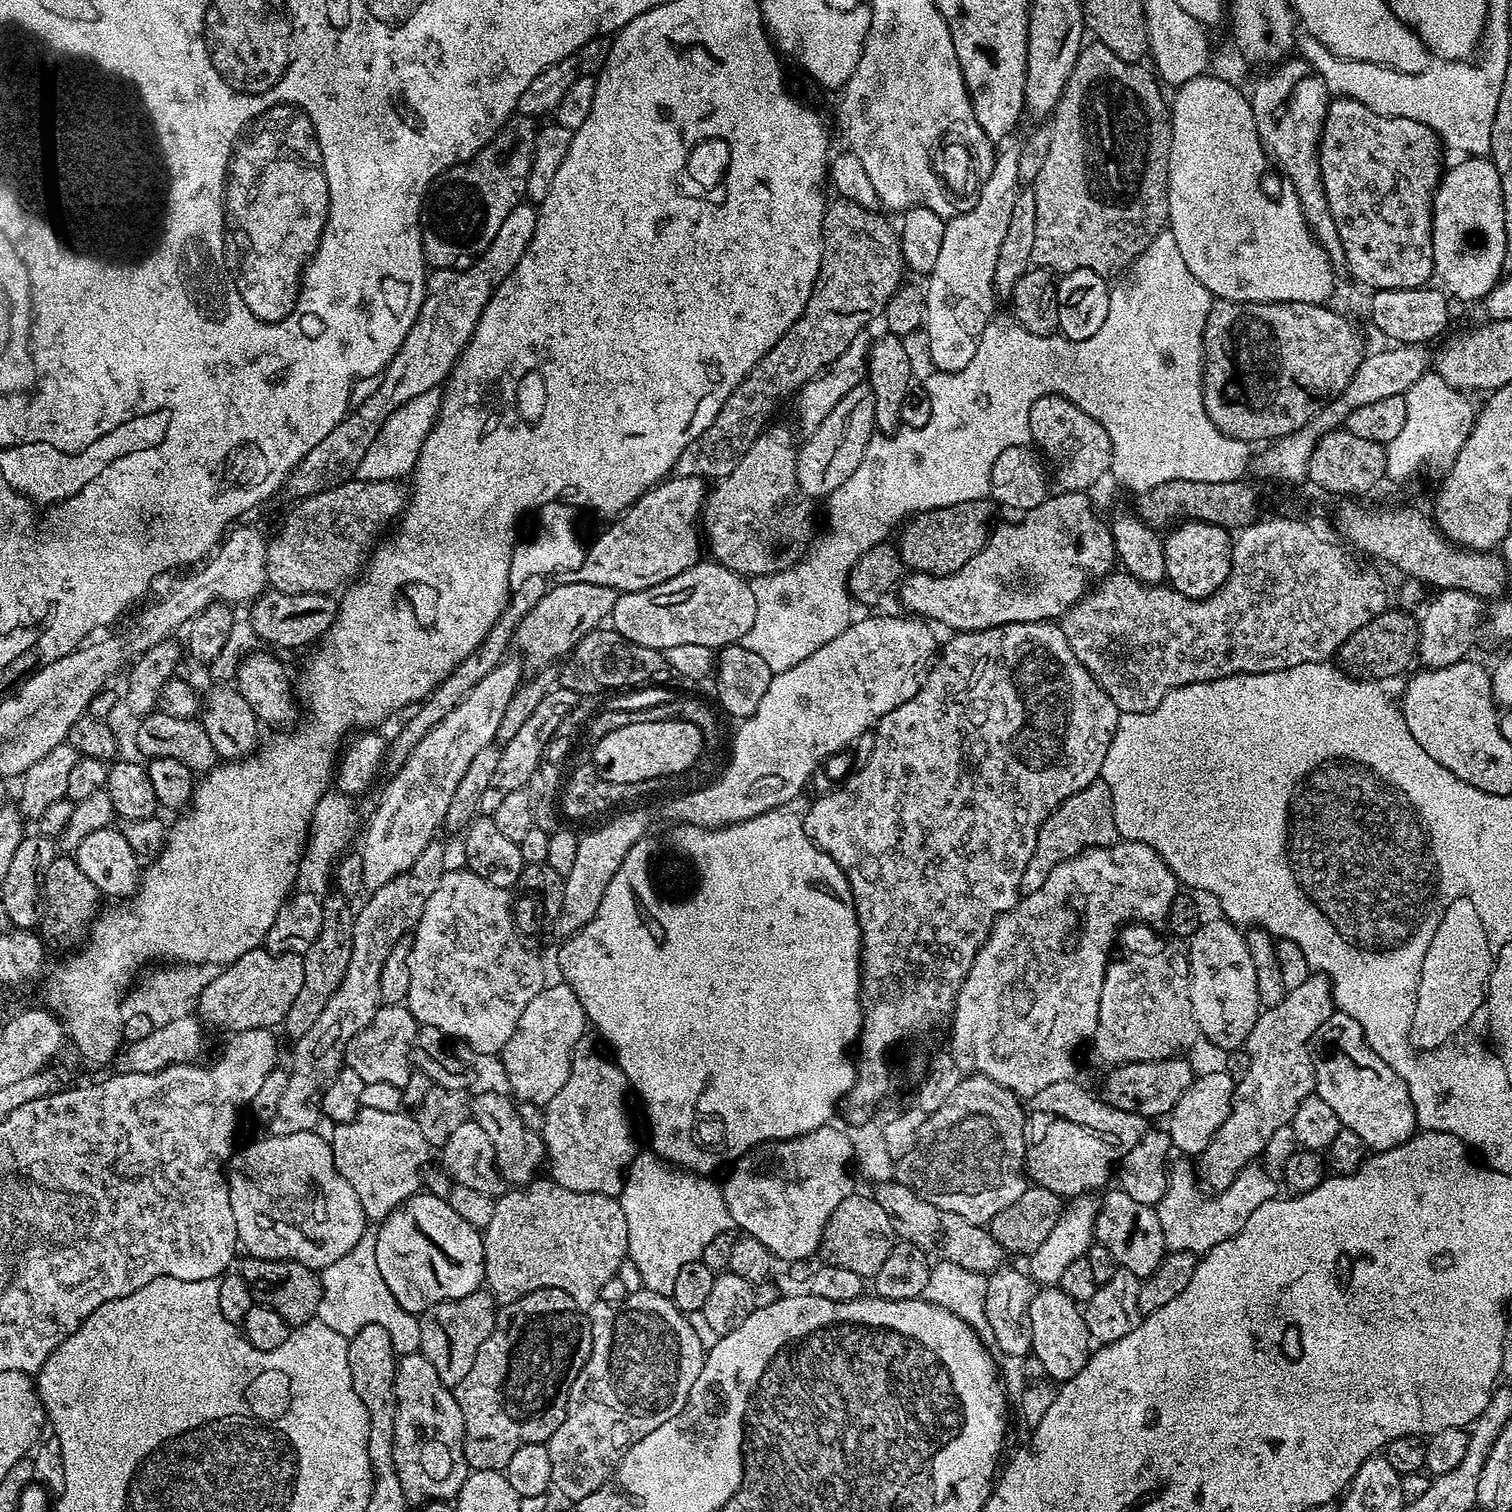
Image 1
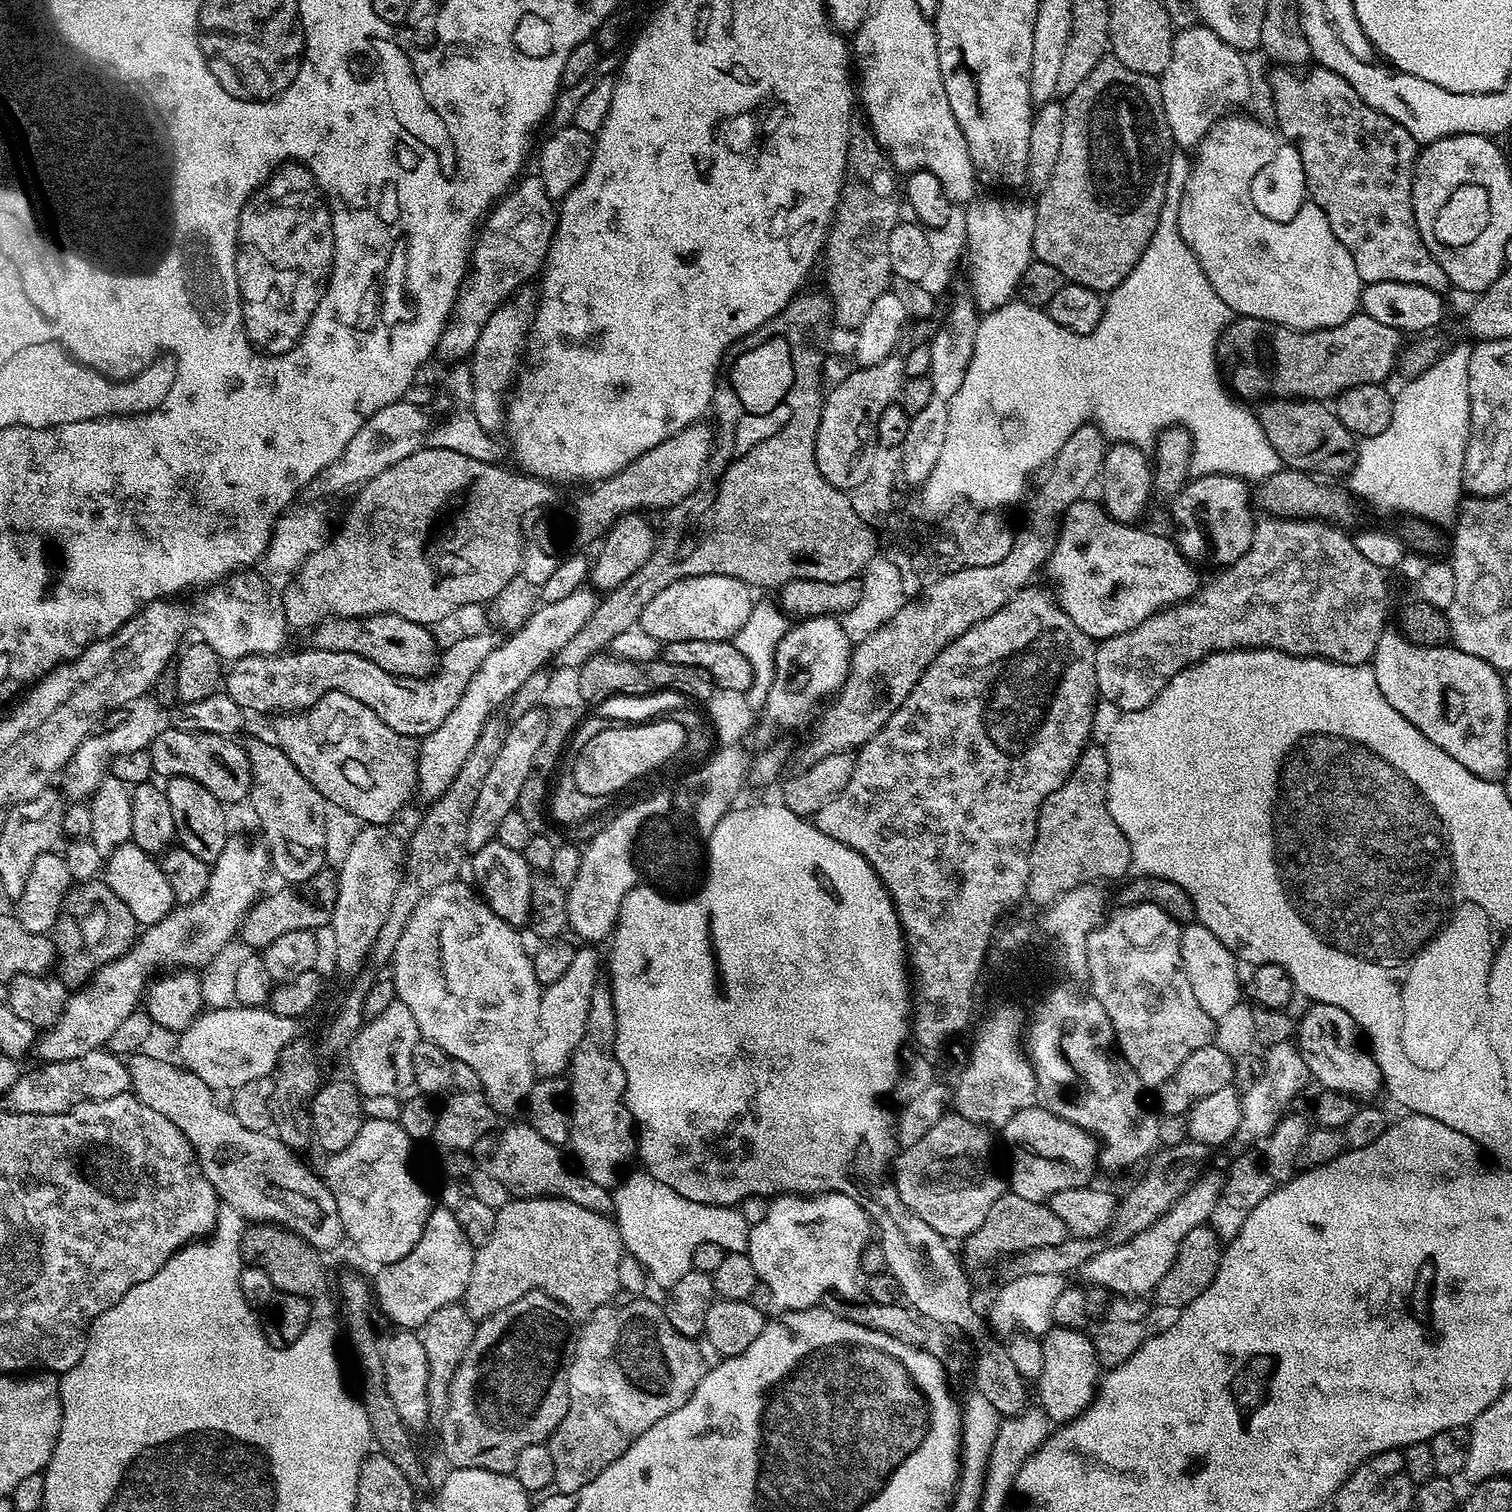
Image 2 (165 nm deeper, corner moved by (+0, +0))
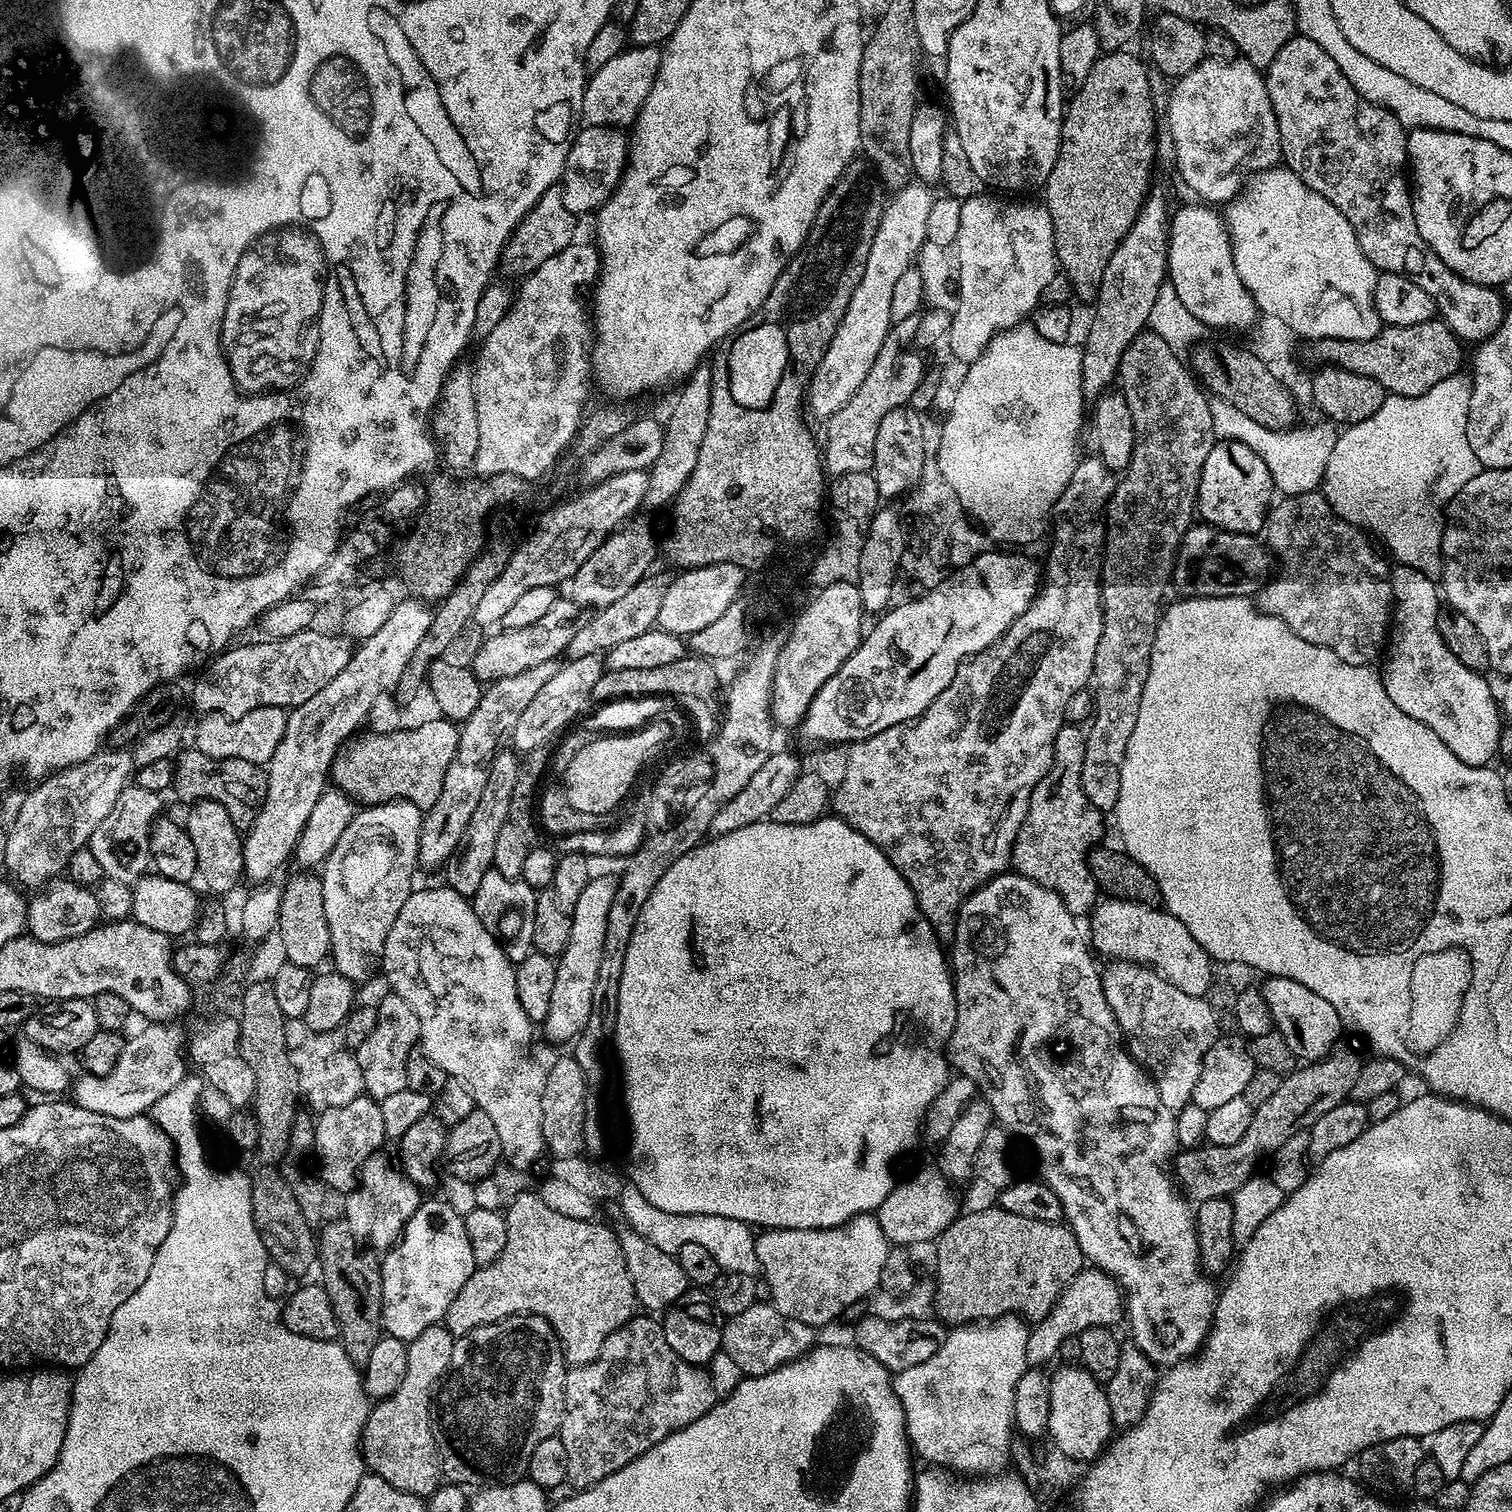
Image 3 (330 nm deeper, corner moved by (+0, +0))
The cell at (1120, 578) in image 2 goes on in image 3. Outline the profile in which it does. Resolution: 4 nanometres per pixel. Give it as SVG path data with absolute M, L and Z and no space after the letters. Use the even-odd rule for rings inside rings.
M1203 522L1193 523L1180 544L1174 569L1175 583L1184 584L1184 596L1246 596L1255 597L1274 575L1274 557L1265 541L1256 536L1227 532Z

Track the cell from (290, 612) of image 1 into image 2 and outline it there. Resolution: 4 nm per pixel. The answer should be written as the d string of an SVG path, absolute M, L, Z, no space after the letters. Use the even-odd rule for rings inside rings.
M379 612L377 616L324 620L311 633L310 644L318 650L358 654L395 676L423 678L433 675L438 667L438 647L435 638L428 632L431 631L425 625L410 622L410 618Z

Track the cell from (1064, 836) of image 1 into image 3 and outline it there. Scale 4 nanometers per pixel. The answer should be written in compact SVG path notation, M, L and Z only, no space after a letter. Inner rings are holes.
M1065 722L1058 730L1054 738L1052 765L1042 782L1034 786L1034 794L1030 794L1026 818L1022 818L1022 826L1014 838L1011 863L1011 867L1021 876L1046 886L1046 890L1054 890L1054 894L1066 902L1066 910L1077 918L1087 917L1098 900L1098 889L1088 869L1088 854L1103 841L1100 839L1104 836L1106 820L1105 813L1096 809L1082 790L1082 764L1086 749L1084 738L1085 729L1072 722Z

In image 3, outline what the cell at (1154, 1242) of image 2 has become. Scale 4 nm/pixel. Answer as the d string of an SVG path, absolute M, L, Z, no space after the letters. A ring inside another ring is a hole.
M1091 1266L1085 1267L1079 1272L1072 1281L1064 1287L1064 1293L1060 1299L1050 1310L1050 1314L1045 1320L1039 1321L1028 1333L1028 1346L1026 1354L1028 1355L1028 1363L1032 1366L1044 1366L1048 1359L1055 1357L1062 1342L1071 1336L1079 1336L1082 1330L1087 1328L1112 1328L1116 1323L1125 1319L1126 1313L1124 1310L1124 1293L1120 1290L1120 1285L1116 1283L1112 1277L1101 1272L1099 1268Z

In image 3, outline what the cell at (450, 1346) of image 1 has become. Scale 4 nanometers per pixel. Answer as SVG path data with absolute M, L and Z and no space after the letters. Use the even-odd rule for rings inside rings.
M443 1323L426 1326L426 1330L418 1334L418 1338L407 1341L406 1374L402 1382L398 1382L398 1390L394 1390L394 1394L377 1399L371 1405L360 1435L360 1453L364 1455L367 1471L378 1478L386 1478L390 1486L398 1486L398 1490L406 1490L421 1498L431 1496L442 1483L440 1451L436 1448L434 1431L434 1393L450 1366L450 1354L455 1345L455 1339Z

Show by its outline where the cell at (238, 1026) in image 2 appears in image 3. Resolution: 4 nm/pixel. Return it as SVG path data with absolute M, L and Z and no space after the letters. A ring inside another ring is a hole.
M390 800L386 804L361 807L350 826L342 830L338 846L334 846L324 859L320 881L322 902L326 902L326 924L330 926L330 960L336 963L333 964L335 971L357 986L363 985L363 980L370 979L375 972L377 975L384 958L386 934L390 934L390 926L394 926L394 918L398 918L402 902L406 902L414 890L412 875L418 872L421 819L422 810L408 800Z

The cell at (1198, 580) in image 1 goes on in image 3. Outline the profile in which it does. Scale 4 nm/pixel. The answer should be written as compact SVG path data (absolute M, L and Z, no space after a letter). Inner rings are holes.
M1217 439L1210 454L1206 454L1198 482L1196 511L1199 519L1213 528L1256 536L1265 531L1273 500L1274 489L1266 462L1262 462L1262 458L1242 442Z

